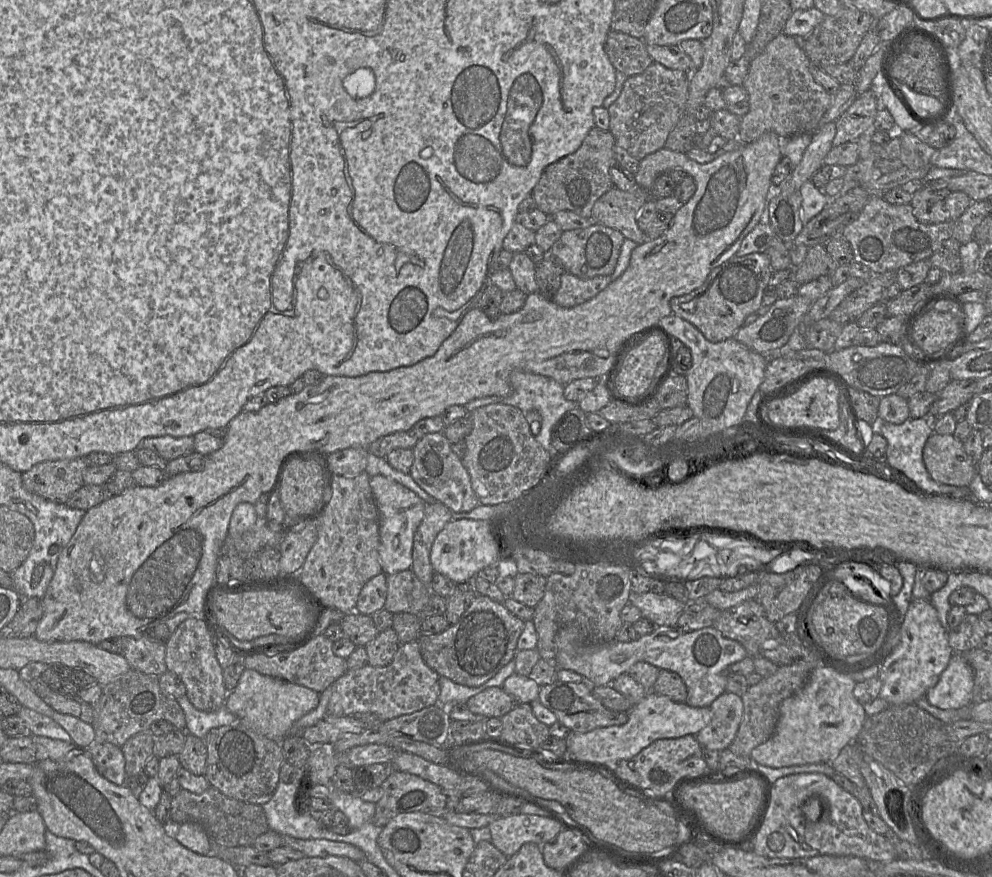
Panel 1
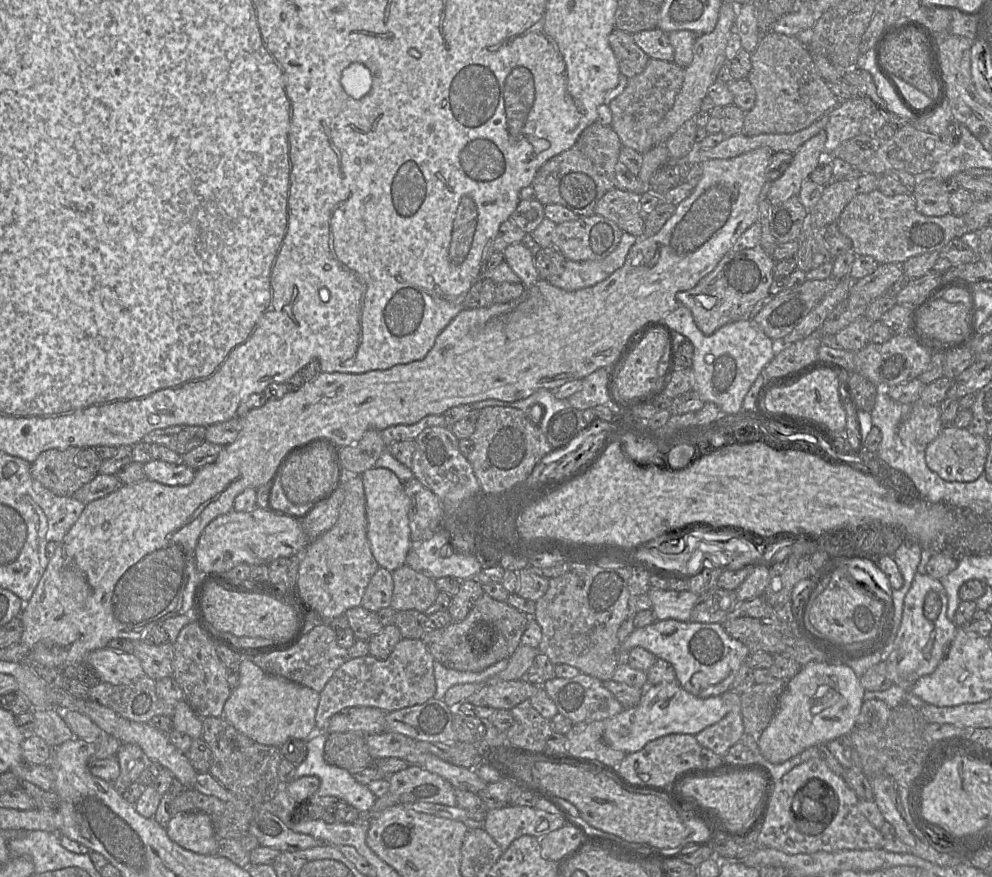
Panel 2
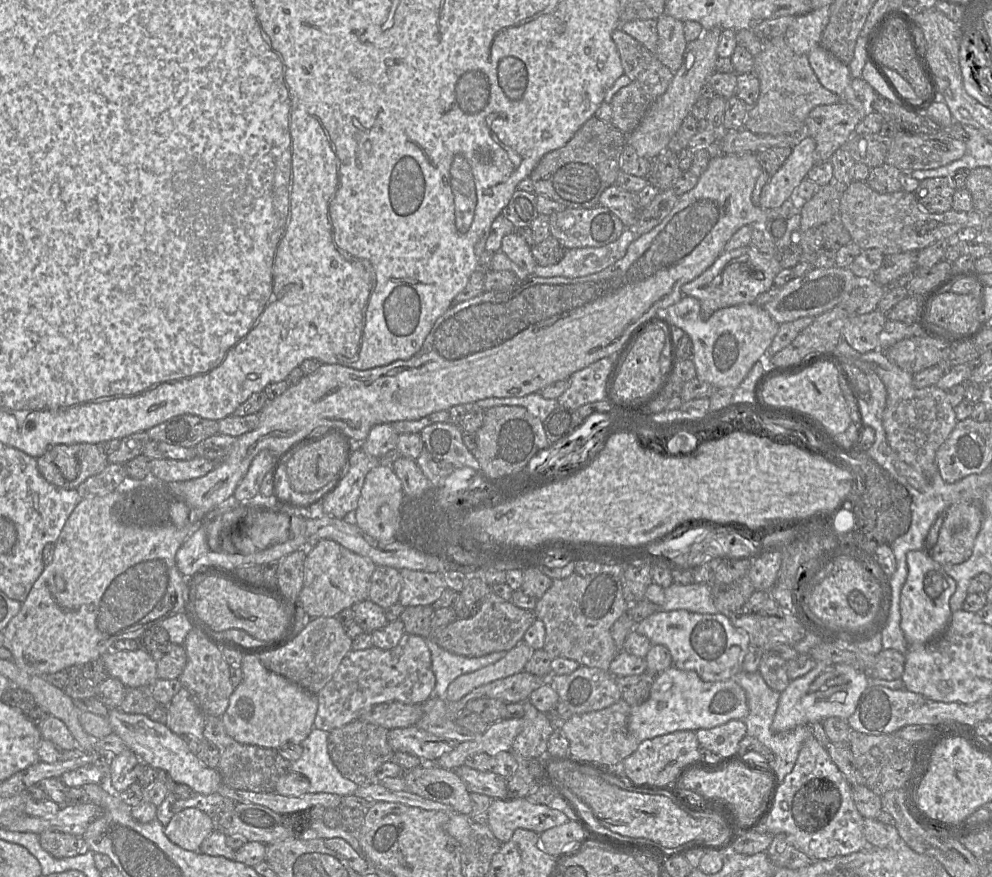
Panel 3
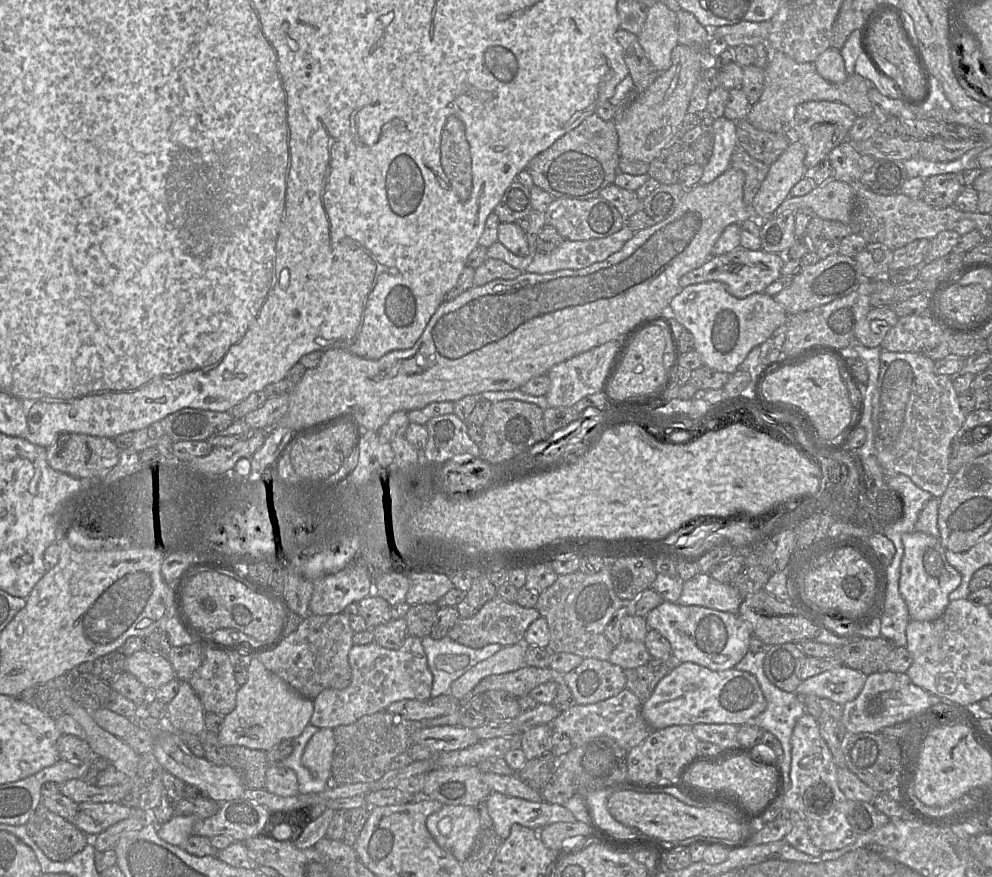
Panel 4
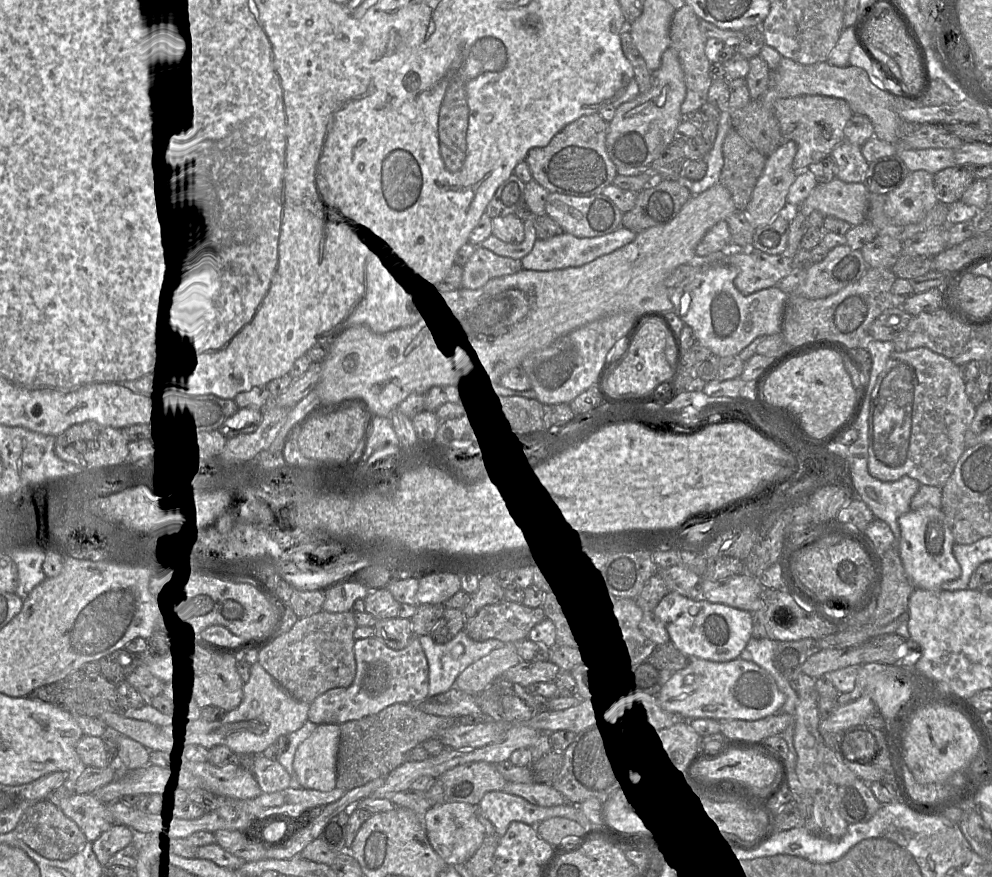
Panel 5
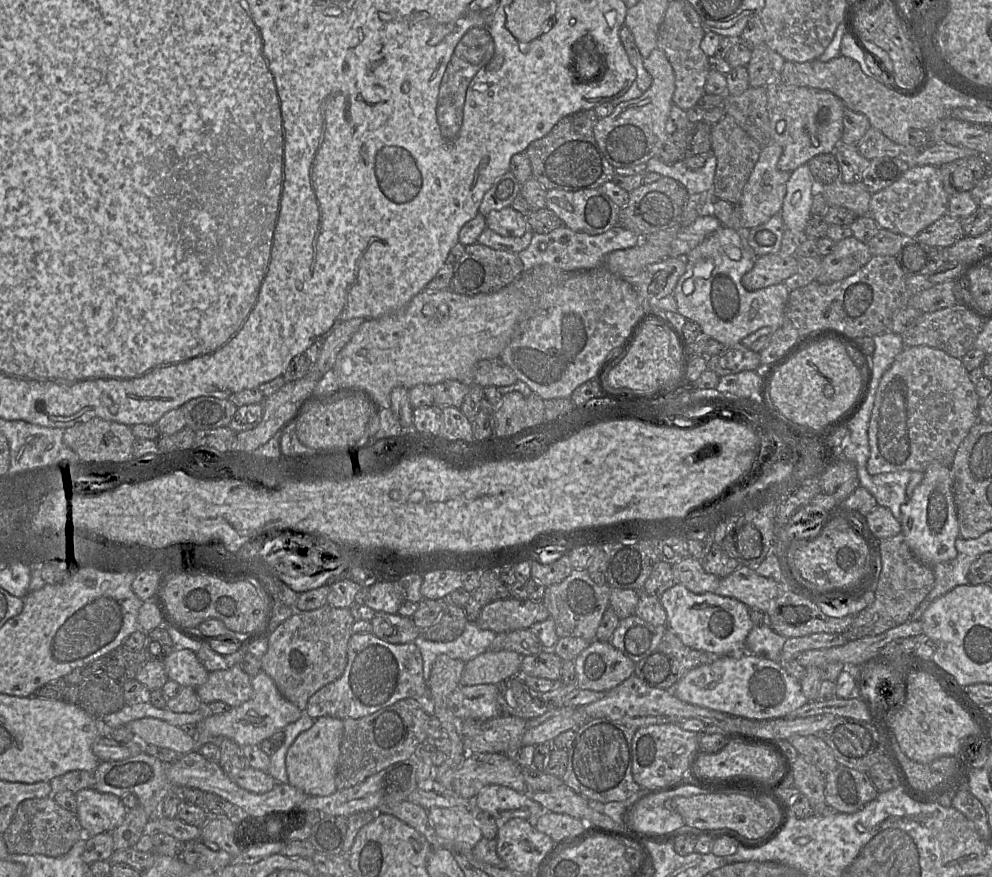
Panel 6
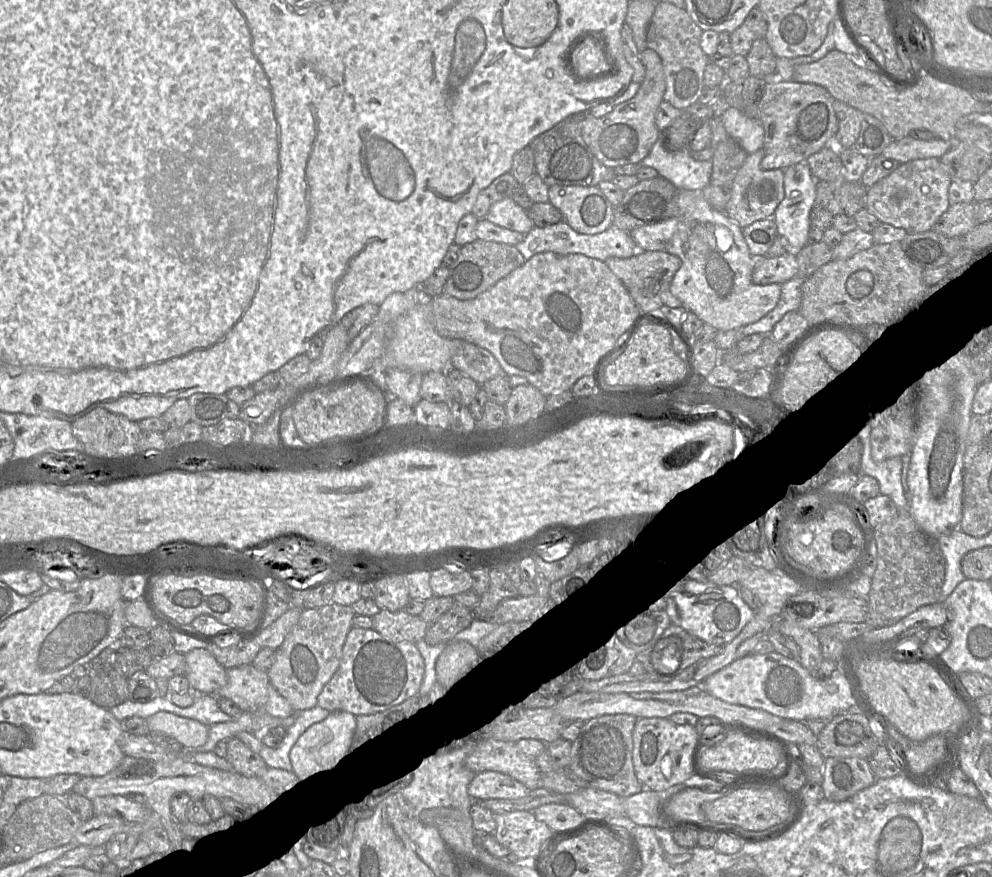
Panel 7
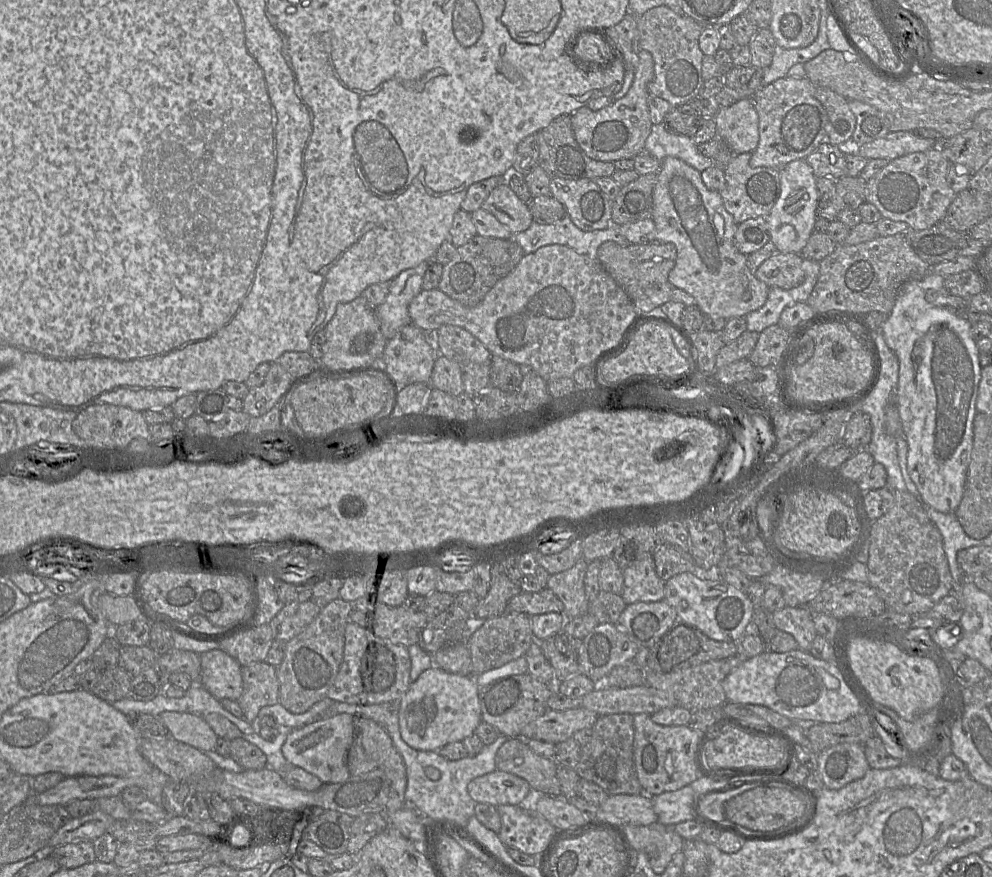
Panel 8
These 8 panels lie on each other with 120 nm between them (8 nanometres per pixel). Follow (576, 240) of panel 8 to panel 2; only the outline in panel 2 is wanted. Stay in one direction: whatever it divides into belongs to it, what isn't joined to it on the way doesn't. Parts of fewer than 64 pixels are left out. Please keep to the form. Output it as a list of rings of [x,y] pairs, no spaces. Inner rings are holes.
[[[623,232],[617,248],[602,260],[567,260],[563,273],[552,276],[547,281],[566,291],[576,291],[594,286],[608,278],[623,266],[629,249],[636,243],[637,237]]]

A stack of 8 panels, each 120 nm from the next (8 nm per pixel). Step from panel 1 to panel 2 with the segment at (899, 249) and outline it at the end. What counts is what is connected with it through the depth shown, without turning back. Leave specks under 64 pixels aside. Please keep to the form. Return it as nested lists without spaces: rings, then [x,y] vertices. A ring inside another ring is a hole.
[[[878,189],[856,195],[836,222],[839,231],[852,242],[856,255],[871,256],[879,264],[901,263],[908,259],[940,250],[968,231],[963,217],[949,213],[942,217],[925,216],[917,211],[912,194],[885,196]]]

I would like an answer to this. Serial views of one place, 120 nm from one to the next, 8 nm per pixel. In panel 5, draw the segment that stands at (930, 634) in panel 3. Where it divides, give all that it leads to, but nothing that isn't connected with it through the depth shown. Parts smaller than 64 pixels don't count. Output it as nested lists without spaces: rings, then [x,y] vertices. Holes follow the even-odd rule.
[[[924,505],[917,510],[910,510],[900,516],[899,526],[899,554],[905,572],[915,588],[940,590],[944,582],[961,576],[961,566],[953,554],[955,540],[941,508]]]

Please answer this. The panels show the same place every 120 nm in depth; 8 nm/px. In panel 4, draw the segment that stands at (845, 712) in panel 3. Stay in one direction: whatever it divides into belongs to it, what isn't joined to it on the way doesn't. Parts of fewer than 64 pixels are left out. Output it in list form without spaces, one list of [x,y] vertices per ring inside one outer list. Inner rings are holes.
[[[842,665],[801,681],[797,695],[815,695],[840,705],[855,699],[864,687],[867,675]]]

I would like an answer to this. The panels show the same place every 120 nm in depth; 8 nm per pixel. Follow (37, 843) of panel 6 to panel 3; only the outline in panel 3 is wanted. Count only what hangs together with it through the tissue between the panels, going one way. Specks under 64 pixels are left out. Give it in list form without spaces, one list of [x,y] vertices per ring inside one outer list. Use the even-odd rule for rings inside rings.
[[[47,829],[39,834],[39,841],[42,848],[55,858],[81,855],[89,850],[82,835],[68,832]]]

